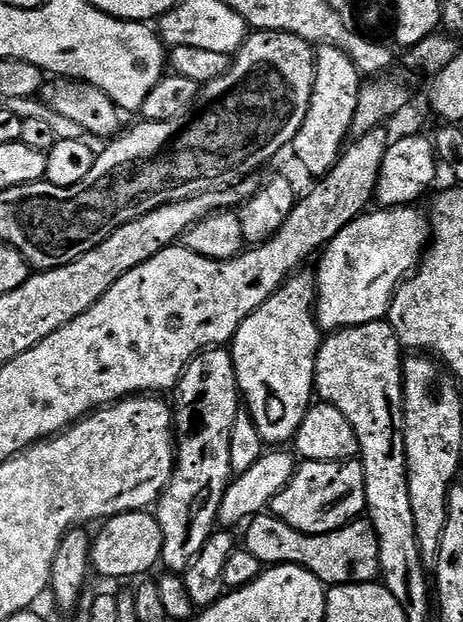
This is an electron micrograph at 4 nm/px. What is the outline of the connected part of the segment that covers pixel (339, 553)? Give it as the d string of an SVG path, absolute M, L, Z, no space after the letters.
M261 512L247 523L248 531L242 538L243 549L254 552L261 564L268 566L304 566L311 574L318 576L318 580L325 587L350 586L357 582L375 583L380 578L380 553L378 552L378 536L374 532L372 523L367 520L348 522L342 528L325 534L307 534L298 532L298 528L290 528L282 520L278 520L271 512Z

